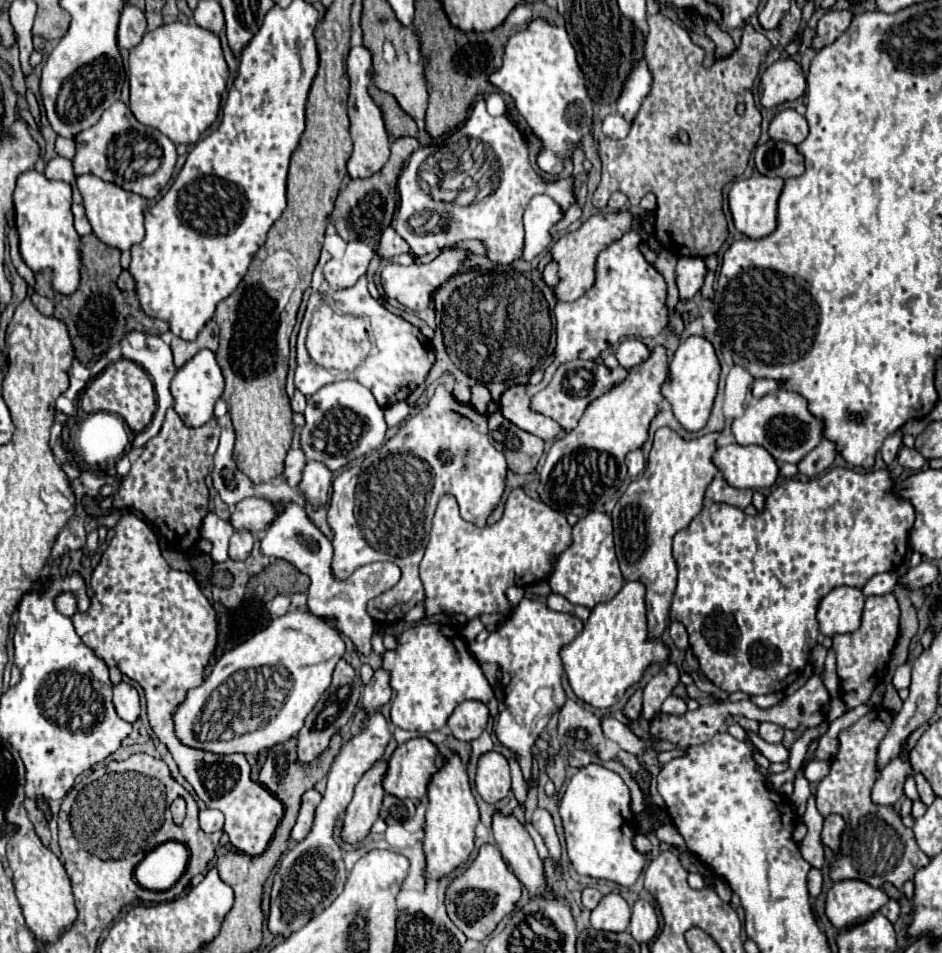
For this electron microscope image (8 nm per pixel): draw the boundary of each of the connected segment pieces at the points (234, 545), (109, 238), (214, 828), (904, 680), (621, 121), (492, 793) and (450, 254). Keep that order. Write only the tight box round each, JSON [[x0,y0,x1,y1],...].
[[229,530,253,562],[77,176,147,250],[199,810,223,834],[893,664,911,686],[603,114,631,138],[475,752,511,804],[381,248,467,310]]

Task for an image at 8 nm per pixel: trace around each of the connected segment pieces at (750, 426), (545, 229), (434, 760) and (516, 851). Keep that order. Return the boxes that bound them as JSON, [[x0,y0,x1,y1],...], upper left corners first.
[[733,390,823,464],[523,196,563,260],[383,738,443,800],[493,812,549,898]]

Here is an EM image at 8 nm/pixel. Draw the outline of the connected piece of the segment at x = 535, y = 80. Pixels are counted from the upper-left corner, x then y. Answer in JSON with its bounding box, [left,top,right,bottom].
[489,18,593,174]

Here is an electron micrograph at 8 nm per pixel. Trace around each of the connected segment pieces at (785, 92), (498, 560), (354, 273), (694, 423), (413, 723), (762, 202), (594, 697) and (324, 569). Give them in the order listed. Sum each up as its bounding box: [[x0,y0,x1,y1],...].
[[761,60,805,108],[421,490,571,618],[323,240,373,290],[661,336,721,432],[383,622,493,730],[729,176,783,238],[561,582,669,708],[261,502,399,656]]

